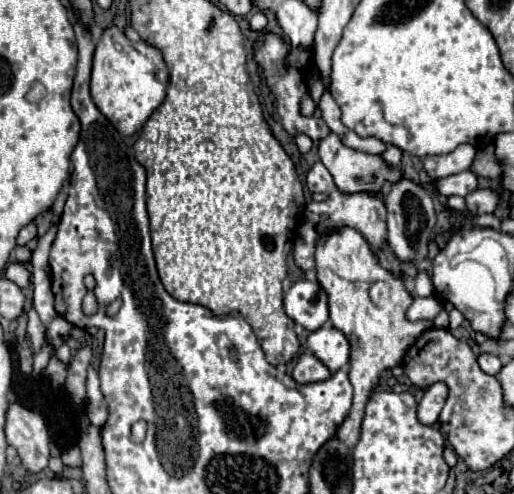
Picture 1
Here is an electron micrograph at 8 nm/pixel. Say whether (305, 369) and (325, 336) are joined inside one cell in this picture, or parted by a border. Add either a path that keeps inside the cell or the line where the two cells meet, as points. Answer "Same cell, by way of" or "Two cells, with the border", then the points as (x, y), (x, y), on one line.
Two cells, with the border (306, 350), (316, 355), (328, 367), (331, 373)

